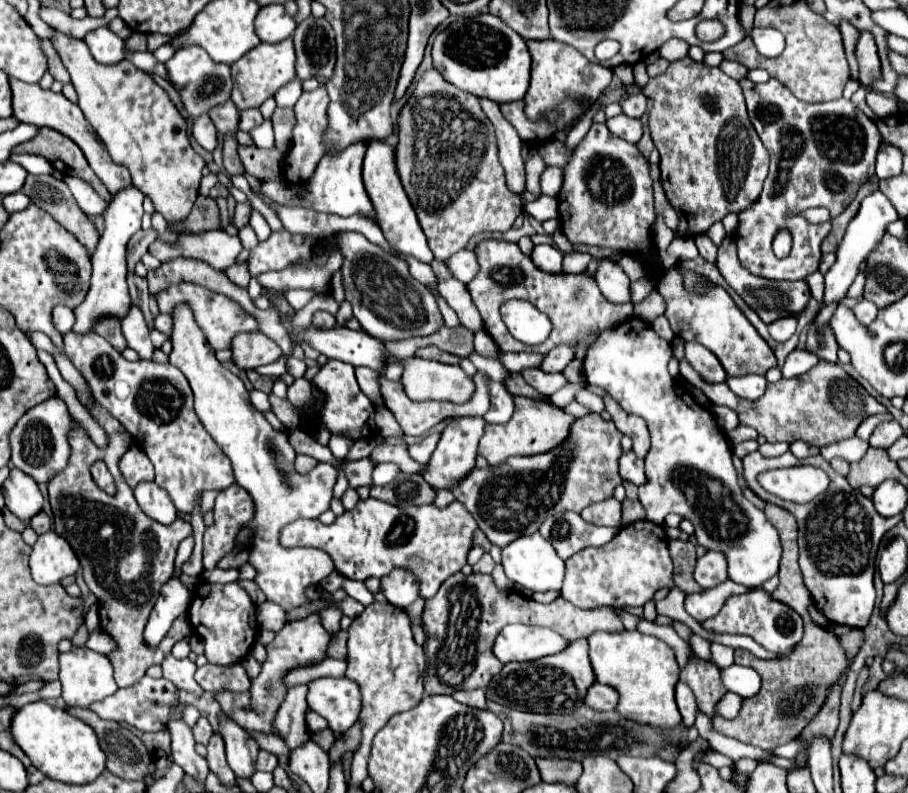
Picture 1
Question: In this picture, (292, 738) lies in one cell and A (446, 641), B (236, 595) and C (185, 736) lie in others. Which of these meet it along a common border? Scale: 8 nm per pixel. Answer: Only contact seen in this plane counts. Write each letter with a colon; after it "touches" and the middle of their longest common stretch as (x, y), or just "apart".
A: apart
B: apart
C: apart

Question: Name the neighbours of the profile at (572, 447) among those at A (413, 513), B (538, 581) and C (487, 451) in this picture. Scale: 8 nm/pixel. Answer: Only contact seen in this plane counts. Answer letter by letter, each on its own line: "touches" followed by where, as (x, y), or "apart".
A: touches (468, 511)
B: touches (519, 537)
C: touches (535, 454)

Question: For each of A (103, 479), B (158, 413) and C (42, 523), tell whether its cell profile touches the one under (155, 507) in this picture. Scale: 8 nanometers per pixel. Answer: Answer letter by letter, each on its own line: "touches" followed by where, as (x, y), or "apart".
A: apart
B: touches (168, 494)
C: apart

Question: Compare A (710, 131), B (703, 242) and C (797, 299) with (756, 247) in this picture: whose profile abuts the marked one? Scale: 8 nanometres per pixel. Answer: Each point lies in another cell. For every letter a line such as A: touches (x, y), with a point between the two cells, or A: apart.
A: touches (760, 141)
B: apart
C: touches (755, 273)

